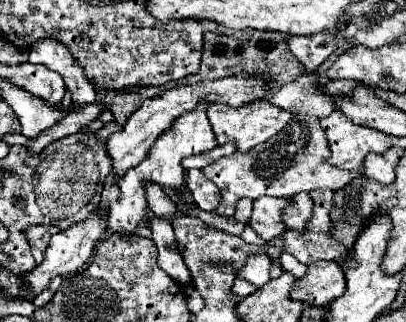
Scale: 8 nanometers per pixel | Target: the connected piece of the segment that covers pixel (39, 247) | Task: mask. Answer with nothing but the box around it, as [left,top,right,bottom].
[28,225,60,263]

